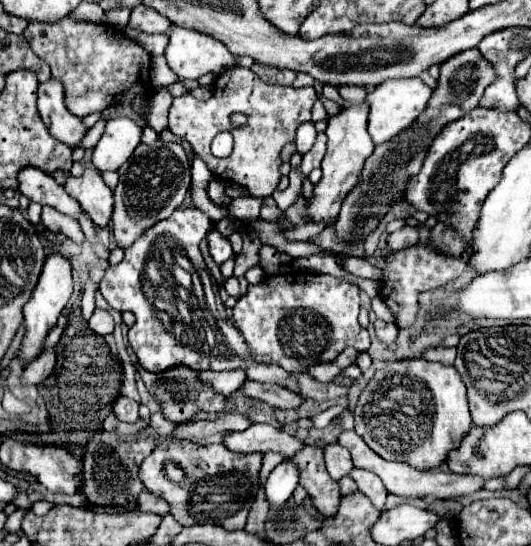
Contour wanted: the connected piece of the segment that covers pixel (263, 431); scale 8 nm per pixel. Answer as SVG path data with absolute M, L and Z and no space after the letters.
M251 424L243 432L225 432L223 434L223 444L233 450L233 452L281 452L285 458L293 458L295 452L303 446L301 440L295 436L277 430L273 426L261 426Z

